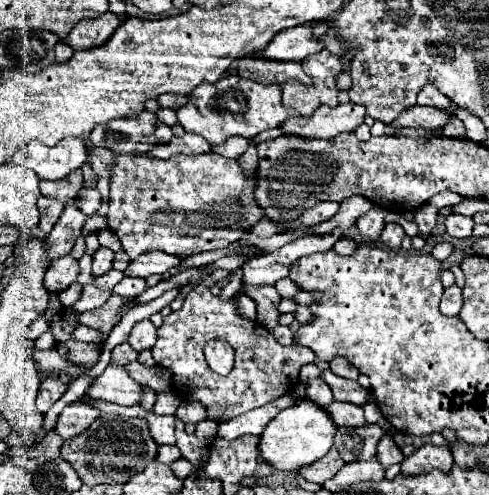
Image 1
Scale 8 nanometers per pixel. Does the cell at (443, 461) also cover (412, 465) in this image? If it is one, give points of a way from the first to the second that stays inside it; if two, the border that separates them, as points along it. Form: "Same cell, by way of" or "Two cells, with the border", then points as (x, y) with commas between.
Same cell, by way of (442, 459), (430, 450), (415, 459)

